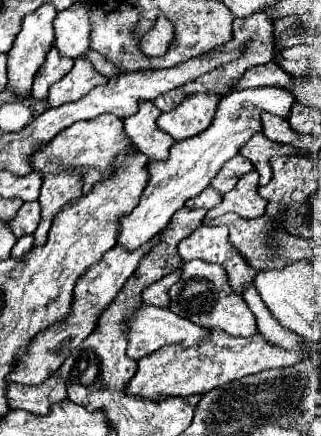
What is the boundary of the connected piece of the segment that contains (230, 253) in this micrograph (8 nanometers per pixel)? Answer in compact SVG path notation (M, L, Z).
M202 224L178 244L178 252L182 256L182 262L200 258L206 262L220 264L226 270L226 276L230 278L230 286L238 294L242 294L244 284L252 284L254 276L258 274L258 270L250 268L250 264L242 260L242 254L236 252L236 248L230 244L226 226Z

